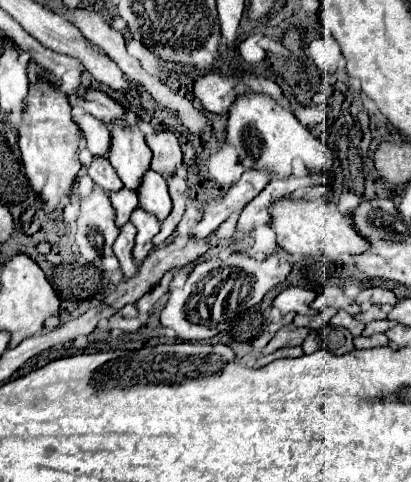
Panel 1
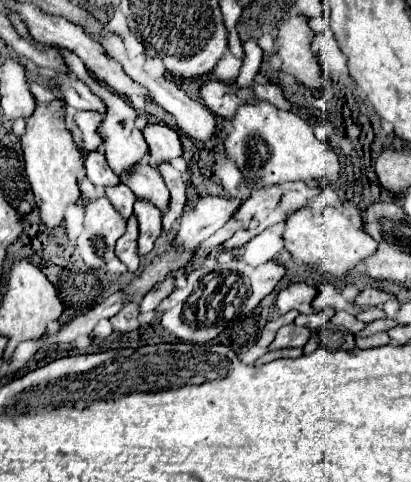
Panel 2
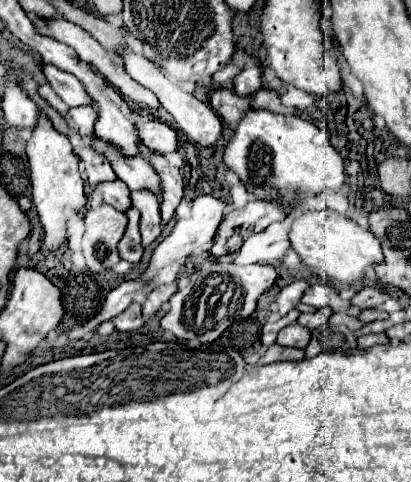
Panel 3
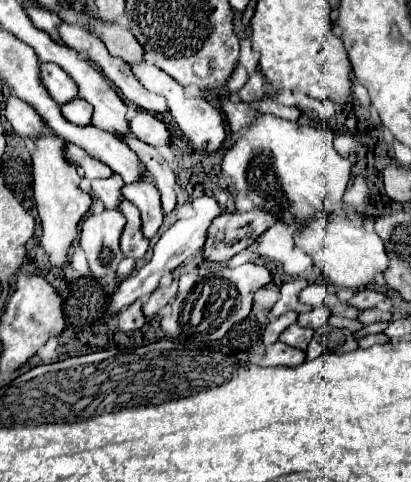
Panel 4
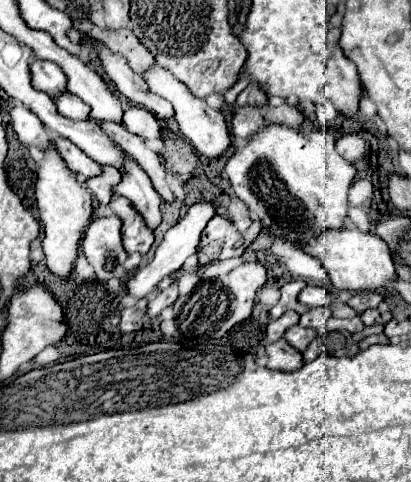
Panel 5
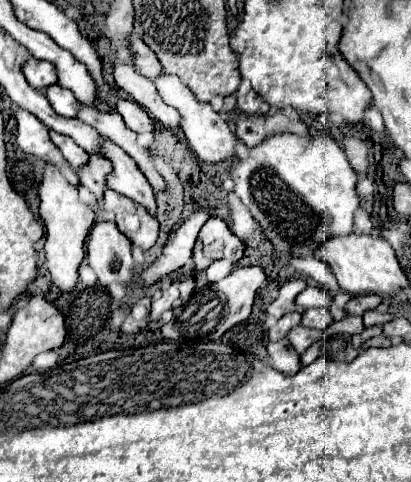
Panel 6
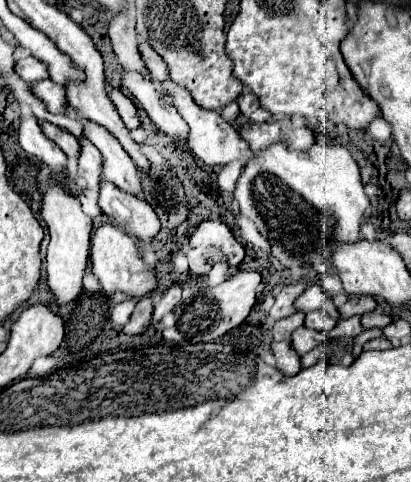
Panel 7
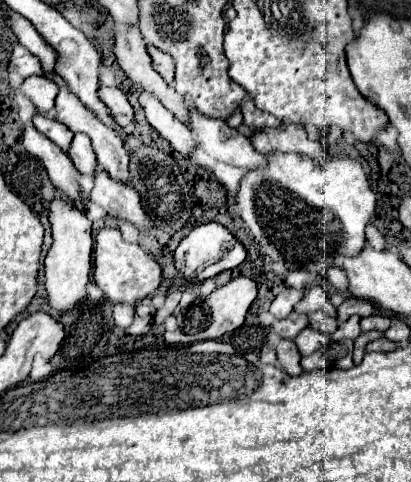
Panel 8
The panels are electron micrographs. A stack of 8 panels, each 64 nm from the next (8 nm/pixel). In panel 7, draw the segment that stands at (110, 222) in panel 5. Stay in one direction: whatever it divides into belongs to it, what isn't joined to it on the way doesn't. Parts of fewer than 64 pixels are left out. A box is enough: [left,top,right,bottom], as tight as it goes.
[90,224,156,298]

